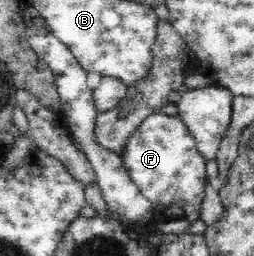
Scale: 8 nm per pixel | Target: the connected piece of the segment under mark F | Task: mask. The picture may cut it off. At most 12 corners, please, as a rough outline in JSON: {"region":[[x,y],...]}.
{"region":[[150,115],[121,159],[156,219],[200,220],[207,160],[180,116]]}

